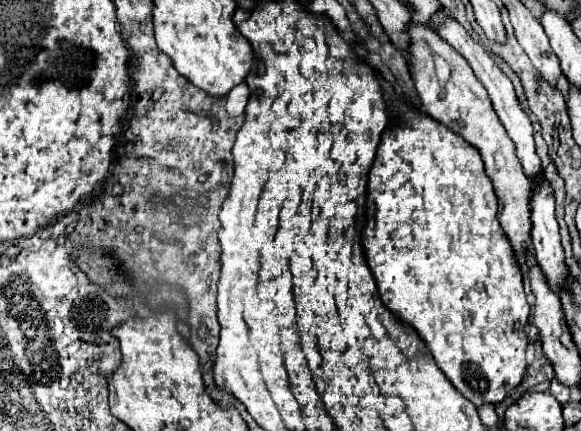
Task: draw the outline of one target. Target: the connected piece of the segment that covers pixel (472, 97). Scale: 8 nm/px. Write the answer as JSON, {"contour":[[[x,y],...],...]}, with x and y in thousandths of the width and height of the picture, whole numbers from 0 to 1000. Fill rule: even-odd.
{"contour":[[[704,63],[707,109],[704,109],[704,146],[707,146],[707,179],[725,230],[725,253],[749,281],[769,290],[776,304],[793,313],[804,332],[811,332],[831,364],[835,397],[849,420],[855,462],[859,462],[859,513],[866,536],[873,541],[897,629],[907,633],[904,619],[904,587],[914,573],[914,490],[910,490],[910,452],[914,452],[914,420],[900,406],[893,387],[893,369],[886,360],[886,336],[880,332],[869,295],[862,290],[859,271],[845,248],[845,230],[818,179],[807,146],[769,104],[749,72],[735,63]]]}

